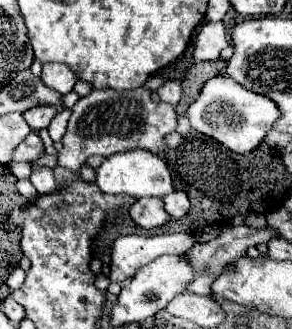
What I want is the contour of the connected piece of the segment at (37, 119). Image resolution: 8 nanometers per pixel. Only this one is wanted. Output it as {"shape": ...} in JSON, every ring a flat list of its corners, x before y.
{"shape":[[38,105,38,107,24,111,24,119,34,131,38,131,42,127,48,127,48,123,52,121,52,117,56,113,58,113,58,109,54,105]]}

